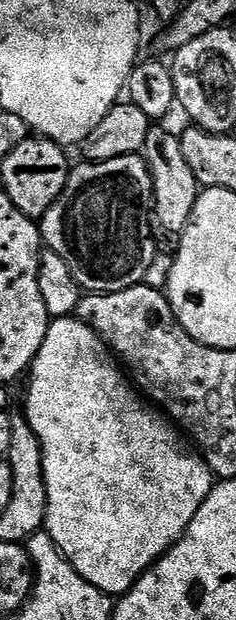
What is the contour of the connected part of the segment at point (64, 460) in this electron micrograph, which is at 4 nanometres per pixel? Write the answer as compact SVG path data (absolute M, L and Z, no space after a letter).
M70 316L68 318L55 318L50 321L47 336L43 340L39 352L33 358L33 365L27 374L28 378L29 395L25 398L23 413L26 420L31 424L35 436L41 441L45 452L43 472L45 473L49 503L47 504L44 529L51 536L54 544L57 545L57 549L61 551L61 556L73 565L75 572L79 572L79 576L83 580L87 580L95 588L99 588L110 596L126 594L141 579L142 574L154 562L159 561L185 535L191 520L195 520L195 512L199 512L199 508L203 508L203 500L207 500L207 496L213 491L215 475L205 463L204 457L186 441L182 431L160 409L154 408L138 393L134 383L127 377L126 371L119 365L118 359L111 353L104 340L98 336L97 331L92 326L88 326L80 318Z

